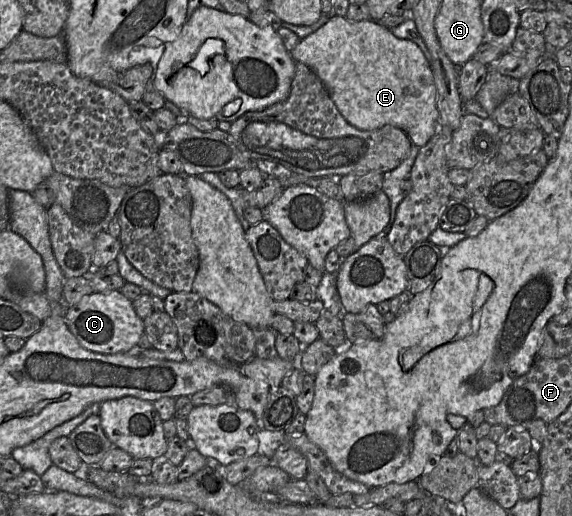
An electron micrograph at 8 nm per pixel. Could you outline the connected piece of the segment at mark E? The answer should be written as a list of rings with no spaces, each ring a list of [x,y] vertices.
[[[331,16],[317,31],[302,38],[290,52],[295,62],[312,69],[322,81],[330,98],[344,119],[353,127],[371,131],[385,125],[403,130],[413,145],[421,148],[434,135],[438,119],[437,90],[430,63],[412,41],[395,37],[377,21],[353,21],[345,16]]]

